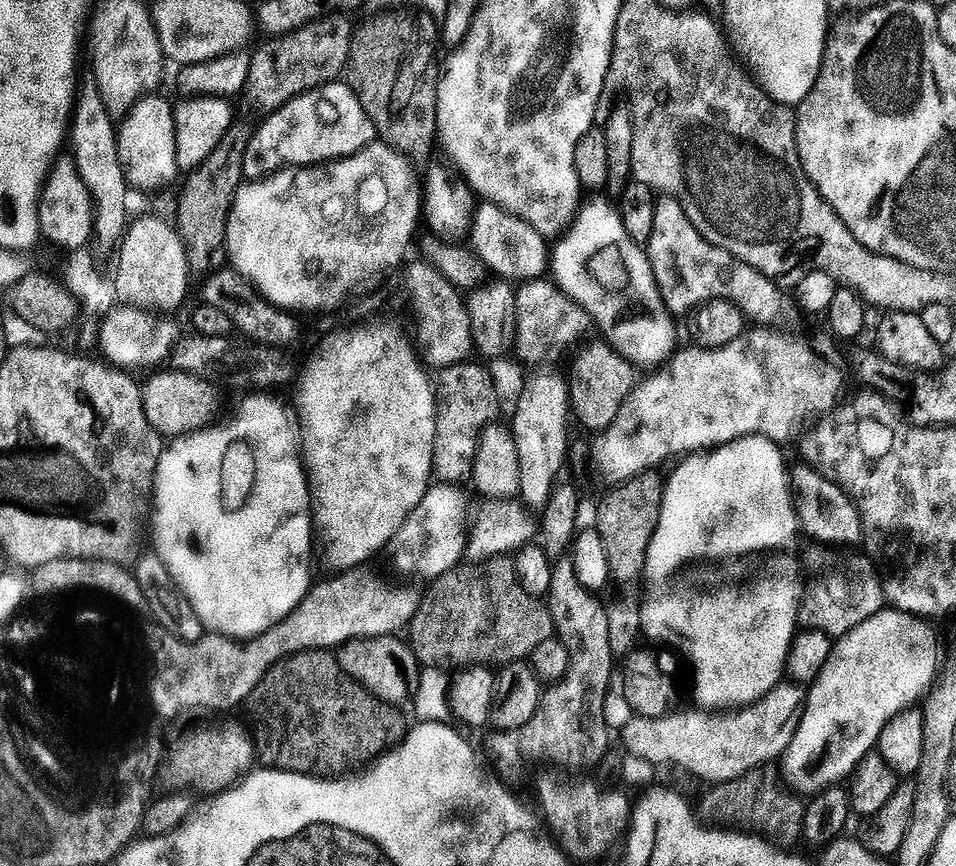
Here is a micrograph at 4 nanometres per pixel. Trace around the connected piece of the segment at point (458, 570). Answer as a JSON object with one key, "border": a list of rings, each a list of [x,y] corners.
{"border":[[[507,555],[457,566],[433,579],[427,586],[428,593],[420,596],[420,606],[410,623],[410,646],[421,667],[464,664],[462,666],[495,668],[496,665],[525,661],[542,642],[555,635],[556,624],[549,612],[549,605],[526,594],[516,573],[515,559]]]}

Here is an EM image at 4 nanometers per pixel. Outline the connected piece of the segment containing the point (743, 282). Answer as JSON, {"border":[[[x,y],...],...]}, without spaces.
{"border":[[[667,198],[661,199],[656,206],[656,217],[654,218],[654,230],[650,234],[646,245],[649,262],[652,263],[653,272],[657,278],[657,286],[660,288],[661,298],[664,306],[673,317],[679,318],[683,312],[691,313],[693,310],[709,304],[712,300],[729,300],[737,304],[740,311],[744,313],[749,321],[760,326],[768,326],[784,312],[784,296],[776,289],[775,279],[763,276],[740,260],[735,260],[728,252],[707,244],[690,226],[686,214],[677,206],[676,201]]]}

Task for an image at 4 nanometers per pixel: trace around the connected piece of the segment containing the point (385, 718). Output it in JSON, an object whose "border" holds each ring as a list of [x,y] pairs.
{"border":[[[328,650],[284,656],[267,672],[262,682],[254,686],[246,701],[247,708],[248,720],[252,723],[250,736],[254,741],[255,759],[259,763],[261,760],[265,769],[293,772],[299,776],[340,778],[355,773],[391,752],[410,728],[401,709],[391,708],[354,682],[354,678],[342,670],[339,655]]]}

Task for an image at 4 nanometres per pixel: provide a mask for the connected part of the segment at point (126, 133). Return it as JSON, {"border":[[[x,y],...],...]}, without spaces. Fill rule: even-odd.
{"border":[[[153,94],[137,99],[132,110],[117,131],[118,154],[126,173],[127,183],[141,190],[153,190],[179,175],[177,166],[175,109],[164,99]]]}

